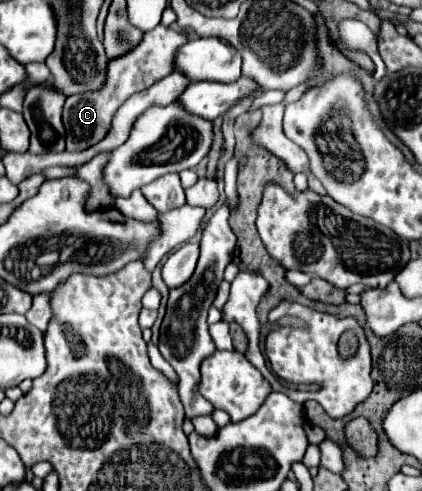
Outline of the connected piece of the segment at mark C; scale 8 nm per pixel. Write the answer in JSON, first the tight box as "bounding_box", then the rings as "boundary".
{"bounding_box":[62,25,188,151],"boundary":[[[158,25],[152,31],[144,33],[142,43],[138,43],[134,51],[120,55],[118,59],[110,59],[106,67],[106,83],[102,85],[102,91],[86,91],[82,95],[70,95],[66,99],[62,113],[62,121],[66,127],[66,149],[76,151],[98,143],[108,133],[112,115],[130,95],[150,87],[152,83],[174,71],[174,53],[186,41],[188,41],[186,33],[176,33],[170,27]]]}

